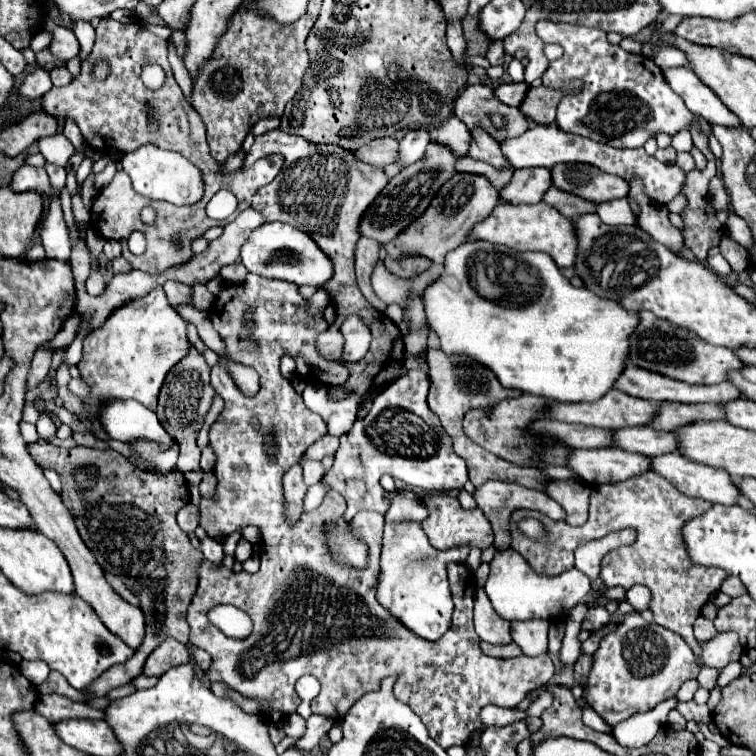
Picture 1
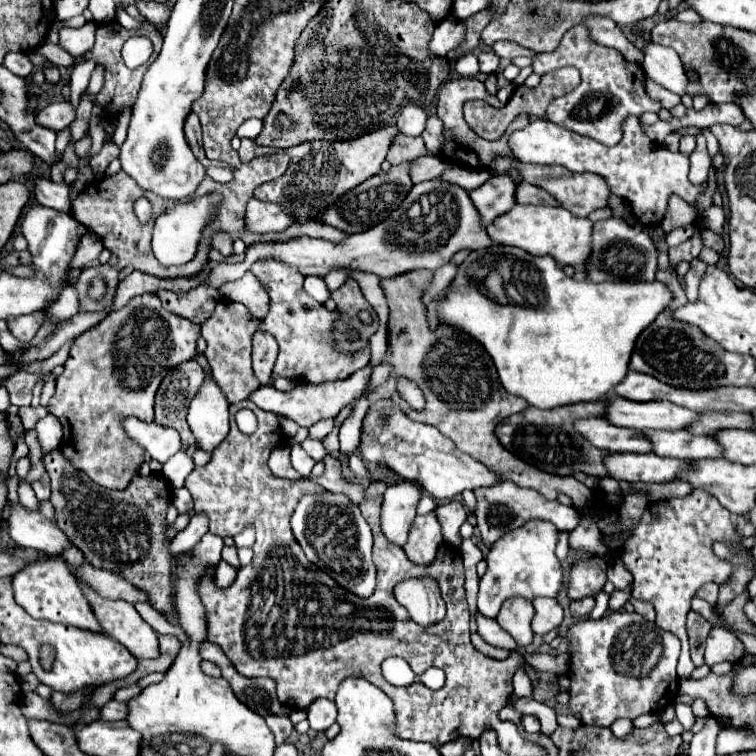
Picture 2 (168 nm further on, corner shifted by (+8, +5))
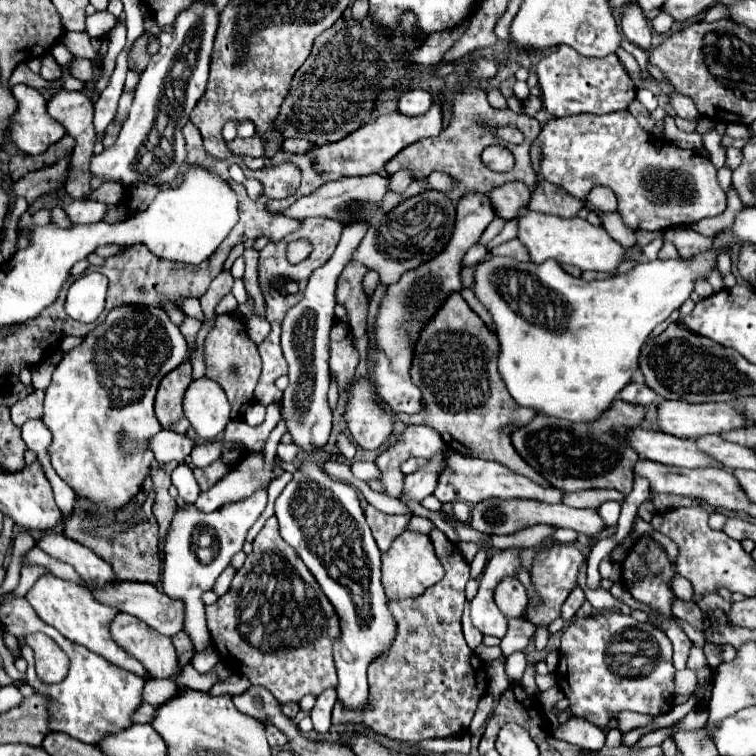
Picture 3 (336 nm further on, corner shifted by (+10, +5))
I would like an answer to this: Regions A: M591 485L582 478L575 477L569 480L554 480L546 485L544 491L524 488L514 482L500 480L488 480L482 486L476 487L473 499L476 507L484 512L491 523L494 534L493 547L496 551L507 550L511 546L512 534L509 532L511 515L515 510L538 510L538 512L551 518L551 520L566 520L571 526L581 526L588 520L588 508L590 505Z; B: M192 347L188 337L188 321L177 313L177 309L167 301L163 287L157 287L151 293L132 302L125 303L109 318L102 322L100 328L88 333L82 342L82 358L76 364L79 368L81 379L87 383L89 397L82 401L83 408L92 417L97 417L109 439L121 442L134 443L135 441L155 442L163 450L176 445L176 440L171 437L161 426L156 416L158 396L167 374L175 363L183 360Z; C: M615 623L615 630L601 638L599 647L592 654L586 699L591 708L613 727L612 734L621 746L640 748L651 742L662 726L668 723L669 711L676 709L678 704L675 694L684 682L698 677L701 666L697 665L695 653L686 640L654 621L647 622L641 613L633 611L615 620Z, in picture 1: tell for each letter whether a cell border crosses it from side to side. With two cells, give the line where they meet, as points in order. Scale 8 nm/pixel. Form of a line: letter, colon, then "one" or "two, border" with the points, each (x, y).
A: two, border (543, 491), (560, 505), (565, 512), (566, 519)
B: two, border (155, 411), (135, 399), (115, 399), (109, 400), (102, 405), (98, 409), (97, 417)
C: two, border (674, 697), (661, 701), (648, 711), (635, 713), (613, 727)

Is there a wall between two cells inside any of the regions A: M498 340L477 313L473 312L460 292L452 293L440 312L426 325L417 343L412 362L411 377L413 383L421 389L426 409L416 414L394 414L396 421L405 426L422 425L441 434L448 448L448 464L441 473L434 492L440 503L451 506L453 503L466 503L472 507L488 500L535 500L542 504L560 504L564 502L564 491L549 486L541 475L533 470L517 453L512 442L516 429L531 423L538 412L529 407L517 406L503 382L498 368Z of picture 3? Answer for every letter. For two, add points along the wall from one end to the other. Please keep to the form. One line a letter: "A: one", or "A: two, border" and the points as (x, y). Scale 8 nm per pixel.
A: two, border (448, 450), (452, 449), (465, 455), (494, 460), (541, 485), (548, 486)

